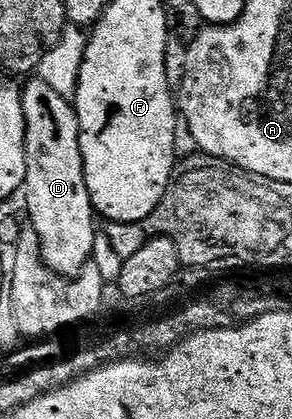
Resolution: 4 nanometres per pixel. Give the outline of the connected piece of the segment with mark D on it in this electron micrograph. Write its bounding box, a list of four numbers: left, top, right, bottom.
[20,78,98,278]

